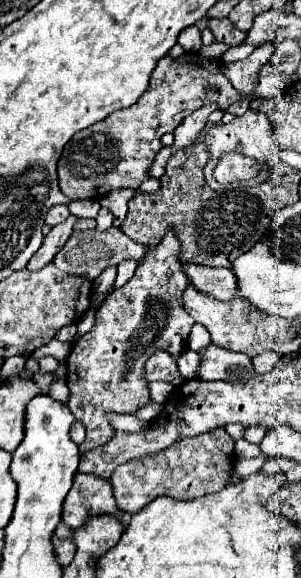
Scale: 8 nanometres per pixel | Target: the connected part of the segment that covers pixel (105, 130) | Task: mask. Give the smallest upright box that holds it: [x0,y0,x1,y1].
[59,54,285,200]

